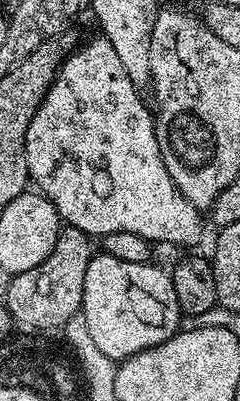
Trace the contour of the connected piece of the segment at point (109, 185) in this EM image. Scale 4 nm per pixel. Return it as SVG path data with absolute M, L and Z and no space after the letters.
M95 35L87 45L81 45L79 44L62 62L52 87L46 92L42 106L36 111L36 115L28 127L26 162L30 172L30 181L39 185L37 188L55 205L61 220L67 226L79 228L91 239L101 239L116 231L132 231L132 235L140 235L151 243L163 241L166 245L196 244L202 237L203 214L188 199L184 199L182 192L172 183L172 175L168 175L168 171L164 167L164 159L160 155L160 147L154 130L155 114L152 112L151 106L149 104L146 106L142 102L143 94L134 86L132 79L128 79L128 71L124 71L124 67L120 64L120 59L116 55L116 47L112 47L112 43L108 43L106 37Z

